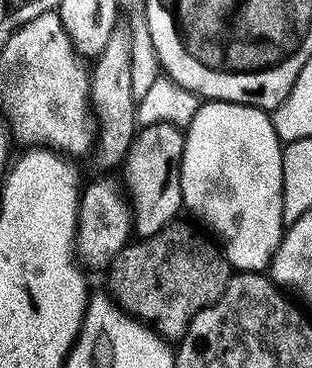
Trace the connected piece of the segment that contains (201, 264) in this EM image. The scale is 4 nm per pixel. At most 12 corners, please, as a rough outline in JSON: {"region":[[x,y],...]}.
{"region":[[175,222],[120,250],[111,301],[167,342],[224,294],[221,247]]}

